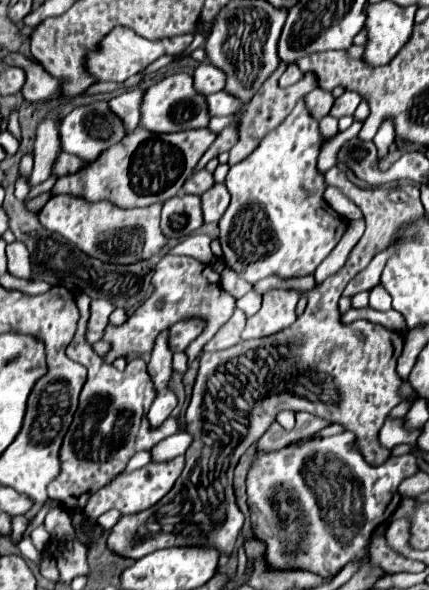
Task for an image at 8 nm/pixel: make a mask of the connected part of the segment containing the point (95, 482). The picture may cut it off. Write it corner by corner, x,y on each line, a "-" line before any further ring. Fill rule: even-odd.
85,294
77,296
81,320
79,320
79,328
73,342
67,346
67,356
87,368
87,382
81,390
79,408
73,416
73,424
69,432
65,434
65,440
61,446
61,474
47,488
49,498
57,498
65,510
73,512
71,524
75,528
75,538
83,546
87,546
91,540
87,528
97,524
97,520
91,520
83,512
85,510
83,496
87,494
91,496
93,492
109,484
115,476
119,476
135,452
151,450
163,438
181,432
181,428
185,430
185,424
181,426
177,418
165,420
163,426
159,428
149,426
149,420
145,416
157,392
153,390
153,382
147,374
147,362
143,358
131,358
127,368
119,372
113,364
103,362
103,358
95,354
91,344
85,340
85,330
87,330
87,320
89,320
89,302
91,300

